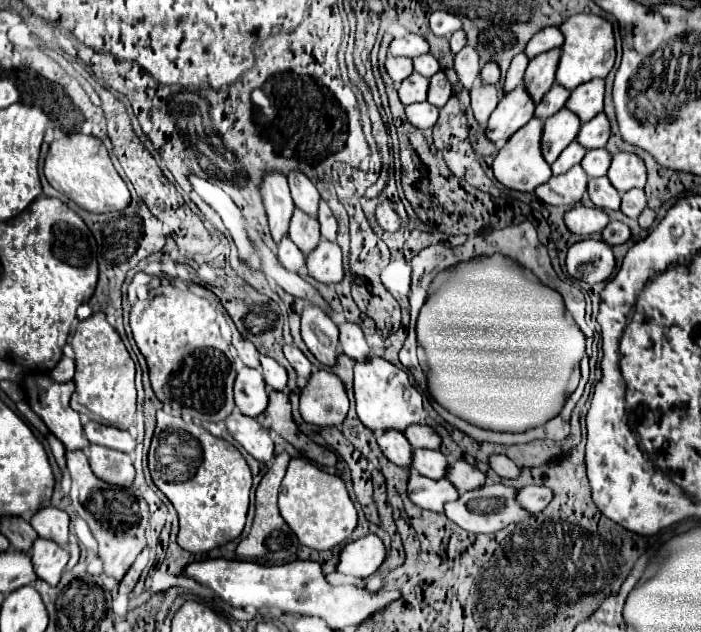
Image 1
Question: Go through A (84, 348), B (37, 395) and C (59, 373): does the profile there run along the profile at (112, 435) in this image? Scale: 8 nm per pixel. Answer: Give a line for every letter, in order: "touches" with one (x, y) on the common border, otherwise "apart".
A: touches (116, 426)
B: touches (85, 436)
C: apart

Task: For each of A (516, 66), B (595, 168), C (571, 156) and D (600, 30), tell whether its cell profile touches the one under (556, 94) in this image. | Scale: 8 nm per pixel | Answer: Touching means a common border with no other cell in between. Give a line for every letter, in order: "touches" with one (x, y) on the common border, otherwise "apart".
A: apart
B: apart
C: apart
D: touches (562, 86)

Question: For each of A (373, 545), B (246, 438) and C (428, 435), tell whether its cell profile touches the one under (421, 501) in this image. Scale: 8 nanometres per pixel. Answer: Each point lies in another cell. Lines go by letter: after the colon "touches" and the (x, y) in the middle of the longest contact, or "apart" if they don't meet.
A: apart
B: apart
C: apart

